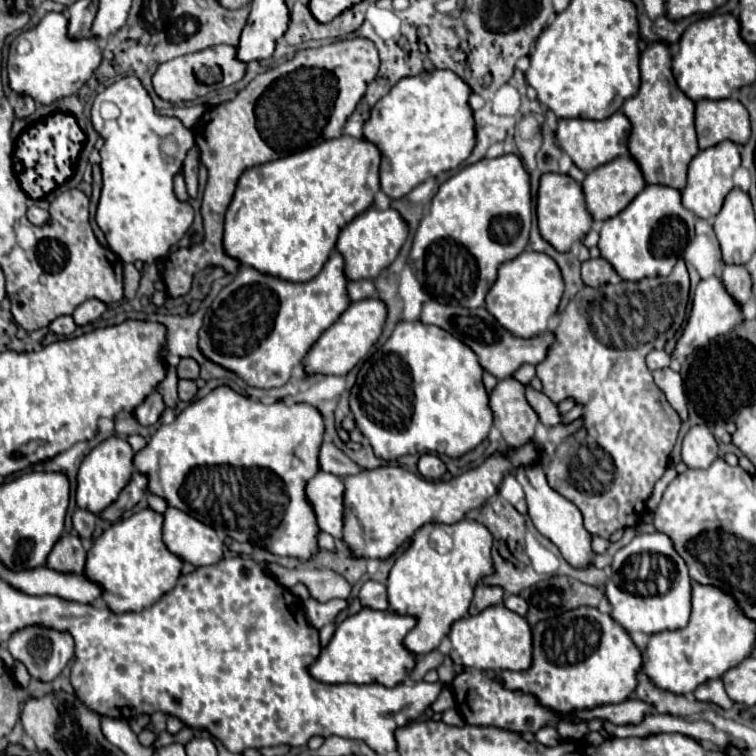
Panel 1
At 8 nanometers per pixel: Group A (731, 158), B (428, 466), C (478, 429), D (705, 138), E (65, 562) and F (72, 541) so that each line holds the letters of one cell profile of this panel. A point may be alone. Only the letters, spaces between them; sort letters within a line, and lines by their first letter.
A
B
C
D
E F

